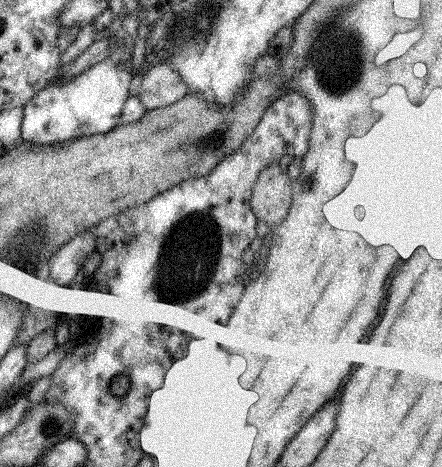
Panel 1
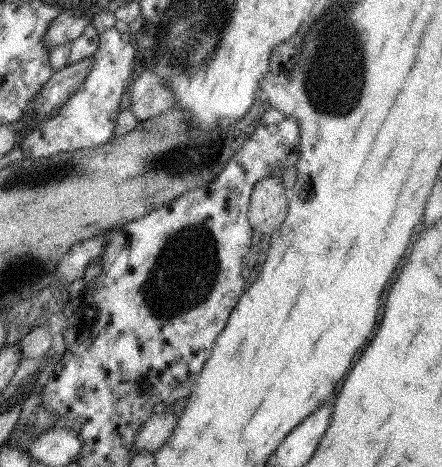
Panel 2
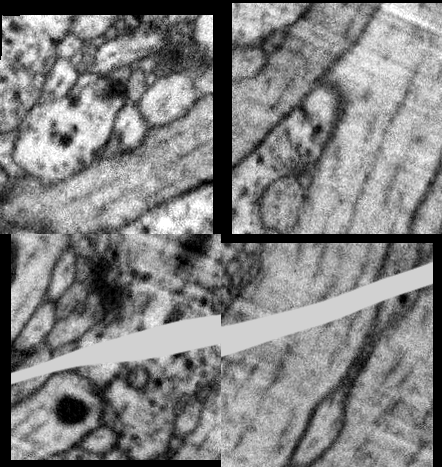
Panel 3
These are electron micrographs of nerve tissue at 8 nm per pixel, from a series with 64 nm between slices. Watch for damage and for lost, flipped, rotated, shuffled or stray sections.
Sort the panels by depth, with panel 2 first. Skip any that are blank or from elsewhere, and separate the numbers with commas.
2, 1, 3

